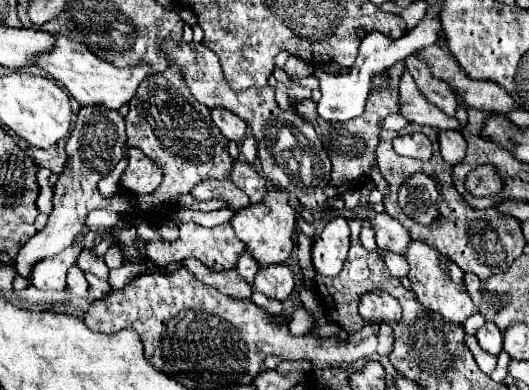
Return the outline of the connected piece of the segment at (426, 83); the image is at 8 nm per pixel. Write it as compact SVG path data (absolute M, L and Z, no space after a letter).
M412 55L406 58L405 64L408 72L412 74L418 90L430 104L440 108L444 114L456 114L458 100L454 98L454 92L450 90L450 86L446 86L446 82L442 82L430 74L425 61L418 60L416 56Z

